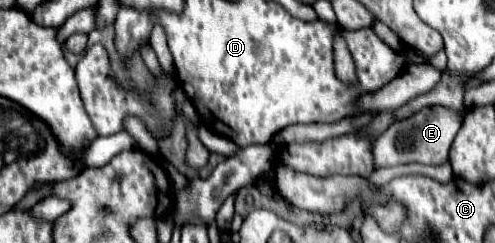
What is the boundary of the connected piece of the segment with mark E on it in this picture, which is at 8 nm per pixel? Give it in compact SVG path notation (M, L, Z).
M428 106L410 120L392 124L376 142L374 142L374 166L386 168L386 166L398 166L398 164L428 164L428 166L440 166L448 162L448 152L454 142L454 136L458 134L462 126L462 116L448 112L440 106Z

